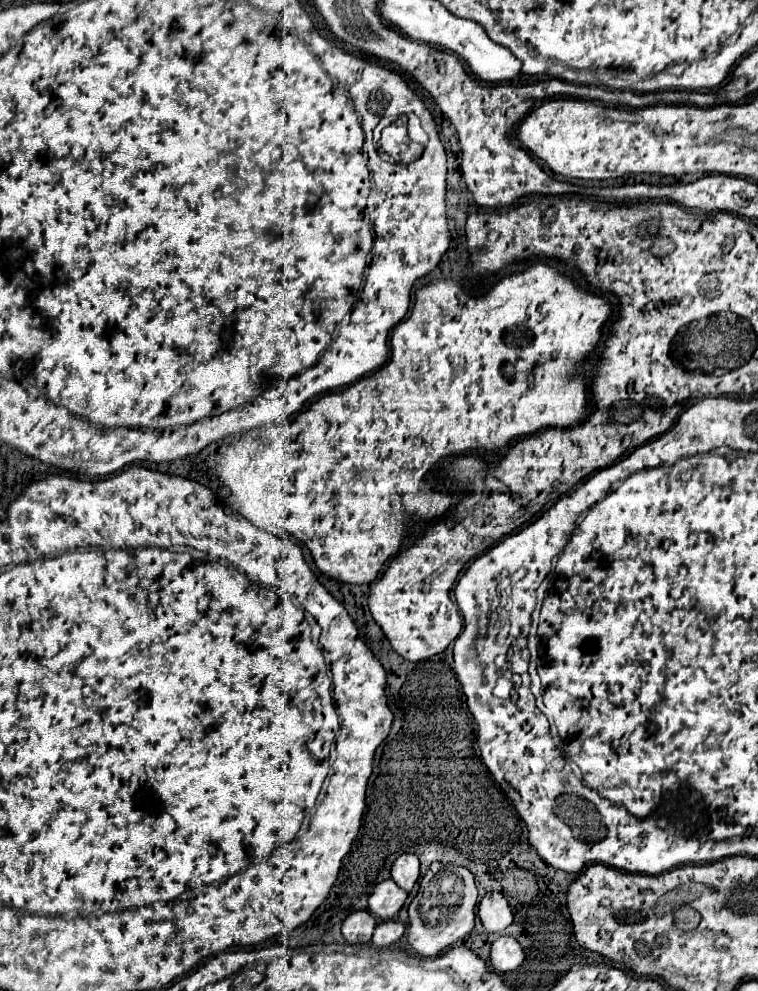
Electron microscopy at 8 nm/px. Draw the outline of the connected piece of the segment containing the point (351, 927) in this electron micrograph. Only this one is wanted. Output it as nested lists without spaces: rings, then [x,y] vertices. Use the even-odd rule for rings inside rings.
[[[368,910],[352,912],[342,920],[342,936],[348,942],[360,942],[360,944],[370,942],[374,928],[376,928],[376,920]]]

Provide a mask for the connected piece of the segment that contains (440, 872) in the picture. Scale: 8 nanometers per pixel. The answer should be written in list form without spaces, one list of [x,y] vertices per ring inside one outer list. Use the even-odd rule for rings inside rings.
[[[434,862],[430,866],[430,870],[422,876],[422,880],[418,884],[418,894],[414,896],[414,900],[408,908],[408,912],[410,912],[410,926],[408,926],[410,946],[420,956],[430,958],[430,956],[440,954],[444,948],[456,944],[474,928],[476,904],[478,904],[478,890],[476,890],[472,872],[464,866]]]

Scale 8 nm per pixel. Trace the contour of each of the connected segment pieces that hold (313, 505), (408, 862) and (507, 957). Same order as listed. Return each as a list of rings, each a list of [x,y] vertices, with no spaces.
[[[536,262],[528,266],[522,274],[506,276],[498,280],[494,286],[486,288],[482,294],[472,294],[458,280],[438,280],[430,286],[424,286],[416,294],[416,304],[414,304],[410,318],[400,322],[391,332],[390,360],[386,366],[376,370],[372,376],[358,380],[356,384],[348,386],[342,392],[332,392],[332,394],[322,396],[308,410],[292,418],[290,420],[290,422],[294,420],[292,424],[274,422],[274,424],[267,424],[243,434],[226,437],[204,448],[204,450],[208,448],[216,450],[214,468],[216,468],[216,483],[218,482],[219,486],[215,491],[220,489],[220,500],[226,503],[226,506],[234,508],[238,514],[242,514],[244,518],[248,518],[254,526],[280,538],[294,538],[298,542],[304,542],[308,550],[312,552],[316,566],[324,574],[342,582],[350,582],[350,584],[368,584],[380,574],[384,564],[400,550],[408,522],[432,520],[450,508],[452,498],[448,494],[432,492],[432,484],[428,480],[430,472],[438,466],[438,462],[442,462],[446,456],[464,454],[466,450],[470,452],[470,450],[502,448],[512,438],[534,434],[548,426],[568,428],[586,416],[588,392],[586,392],[586,384],[582,376],[576,370],[582,364],[584,356],[590,354],[592,348],[596,348],[600,334],[602,334],[602,326],[610,318],[610,312],[612,312],[612,306],[604,296],[582,292],[570,278],[562,276],[554,266],[546,262]]]
[[[402,854],[392,864],[392,880],[406,892],[414,888],[420,878],[420,860],[414,854]]]
[[[500,936],[490,950],[490,962],[496,972],[512,972],[524,962],[526,954],[514,936]]]

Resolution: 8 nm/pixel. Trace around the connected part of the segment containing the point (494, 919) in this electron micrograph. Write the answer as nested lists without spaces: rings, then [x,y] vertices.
[[[490,892],[478,904],[478,918],[488,932],[500,932],[512,924],[512,910],[500,892]]]

